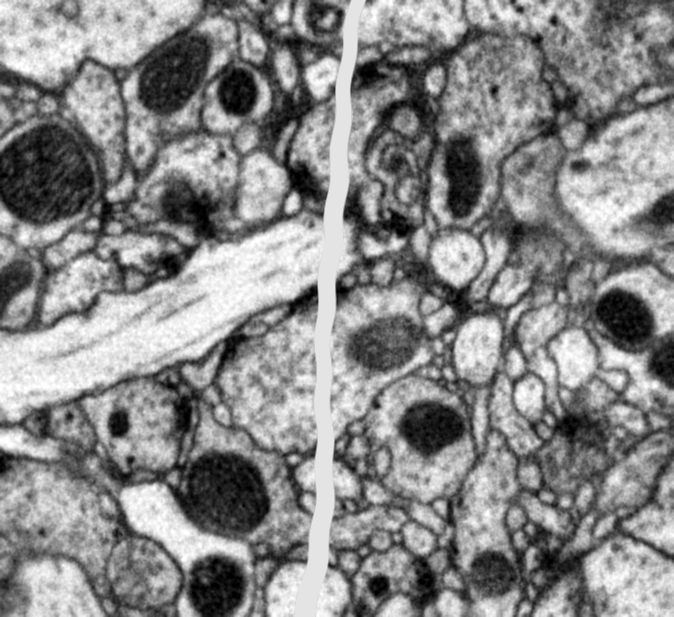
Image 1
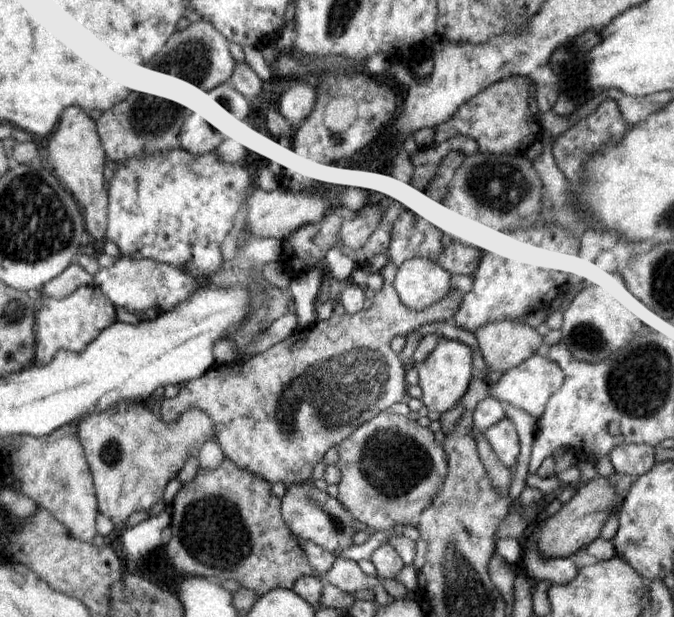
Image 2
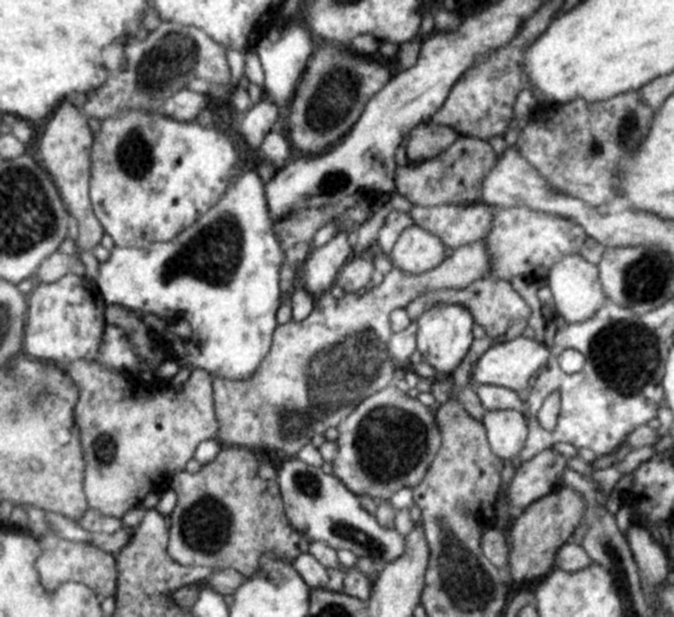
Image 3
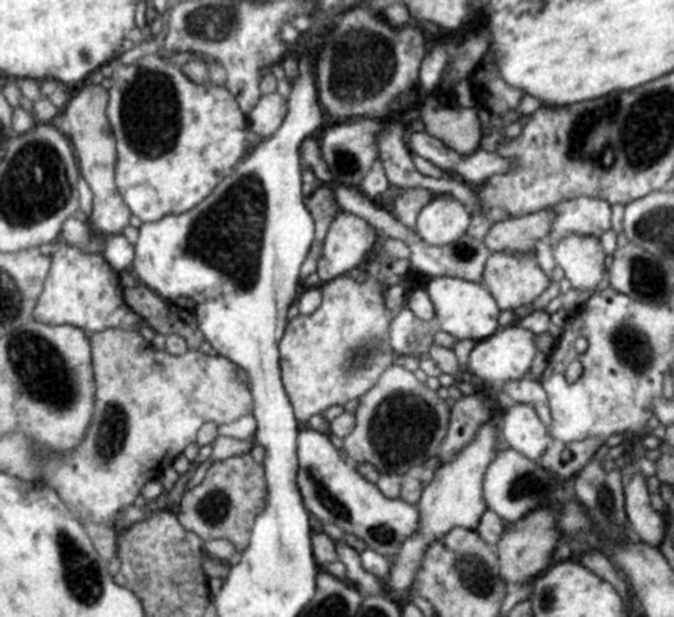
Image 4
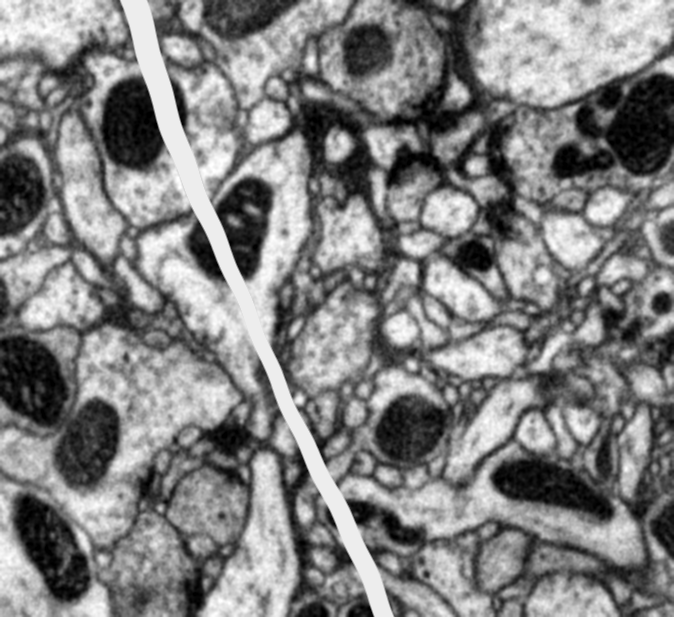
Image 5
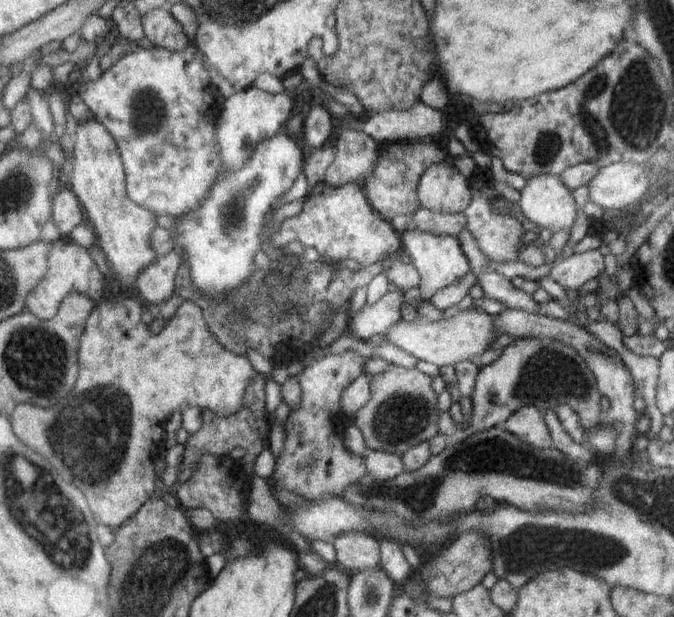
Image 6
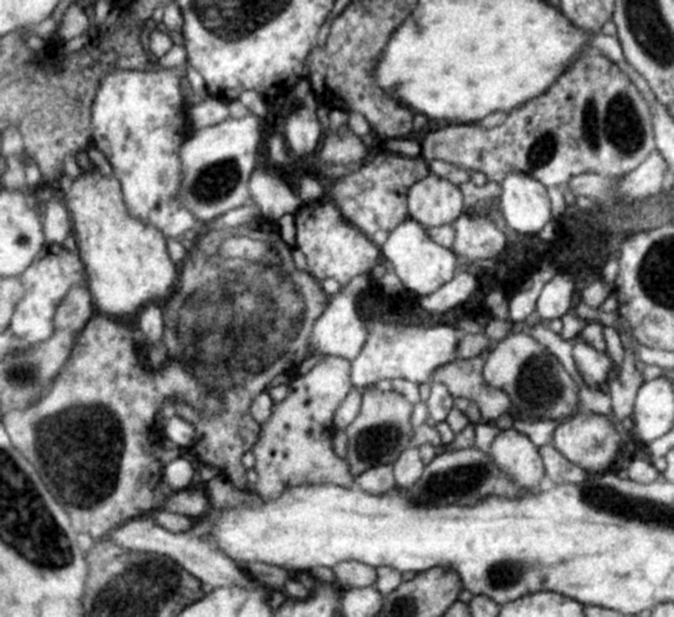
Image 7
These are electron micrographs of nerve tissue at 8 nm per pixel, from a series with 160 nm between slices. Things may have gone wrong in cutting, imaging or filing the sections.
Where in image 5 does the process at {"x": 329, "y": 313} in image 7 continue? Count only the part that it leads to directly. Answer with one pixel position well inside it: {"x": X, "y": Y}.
{"x": 401, "y": 330}

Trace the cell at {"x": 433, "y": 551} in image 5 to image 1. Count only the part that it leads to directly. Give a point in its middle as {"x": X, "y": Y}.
{"x": 485, "y": 554}

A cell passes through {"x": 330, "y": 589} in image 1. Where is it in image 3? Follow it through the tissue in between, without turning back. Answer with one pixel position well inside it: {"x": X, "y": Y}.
{"x": 266, "y": 611}

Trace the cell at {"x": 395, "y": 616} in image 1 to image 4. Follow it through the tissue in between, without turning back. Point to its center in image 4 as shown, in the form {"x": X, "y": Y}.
{"x": 456, "y": 498}

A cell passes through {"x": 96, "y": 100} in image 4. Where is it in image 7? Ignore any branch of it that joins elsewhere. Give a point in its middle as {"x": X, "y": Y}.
{"x": 127, "y": 262}

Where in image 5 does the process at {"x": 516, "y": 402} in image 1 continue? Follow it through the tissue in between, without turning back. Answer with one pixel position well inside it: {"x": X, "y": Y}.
{"x": 534, "y": 432}

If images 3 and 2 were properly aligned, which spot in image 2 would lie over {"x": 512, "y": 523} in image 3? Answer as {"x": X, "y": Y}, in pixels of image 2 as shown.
{"x": 511, "y": 541}

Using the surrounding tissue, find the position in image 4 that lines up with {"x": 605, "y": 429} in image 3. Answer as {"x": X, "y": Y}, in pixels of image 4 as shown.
{"x": 622, "y": 421}

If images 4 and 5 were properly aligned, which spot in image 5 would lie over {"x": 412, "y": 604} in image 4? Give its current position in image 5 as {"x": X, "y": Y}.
{"x": 419, "y": 601}

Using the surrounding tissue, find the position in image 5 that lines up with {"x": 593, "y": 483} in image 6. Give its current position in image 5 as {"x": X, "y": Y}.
{"x": 592, "y": 498}

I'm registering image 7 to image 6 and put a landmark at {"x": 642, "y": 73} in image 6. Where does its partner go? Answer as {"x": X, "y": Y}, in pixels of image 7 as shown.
{"x": 638, "y": 90}

